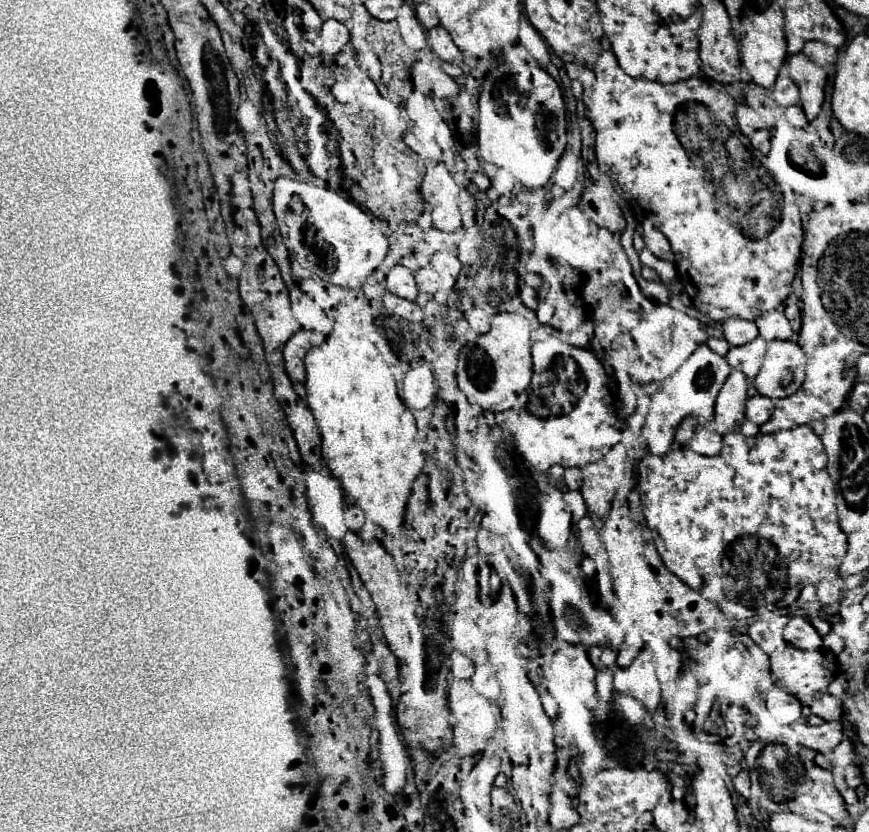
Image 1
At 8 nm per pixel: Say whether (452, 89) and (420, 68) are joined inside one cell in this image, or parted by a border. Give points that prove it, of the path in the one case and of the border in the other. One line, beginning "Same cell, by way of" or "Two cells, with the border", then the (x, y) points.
Same cell, by way of (438, 75)

